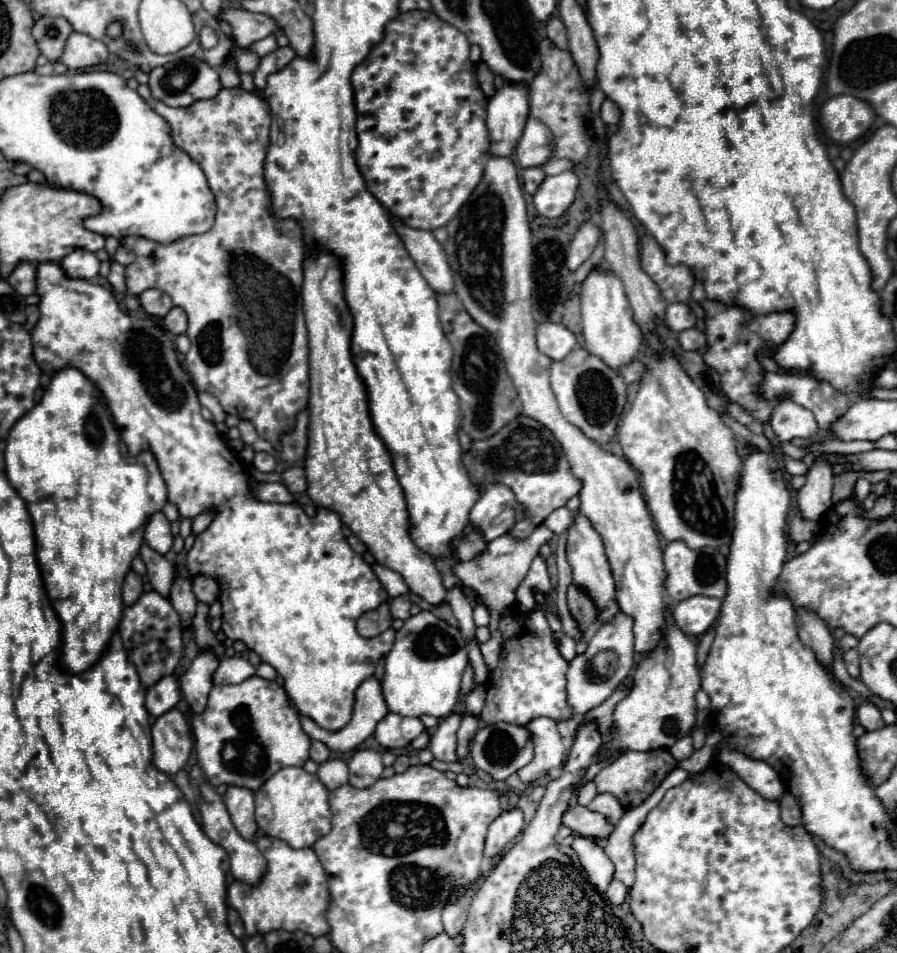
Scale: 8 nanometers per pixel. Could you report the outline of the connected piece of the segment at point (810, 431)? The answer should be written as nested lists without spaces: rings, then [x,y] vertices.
[[[793,400],[779,402],[769,424],[781,442],[791,442],[793,438],[809,440],[819,434],[815,416],[811,416],[811,412],[807,412],[807,408],[795,404]]]

